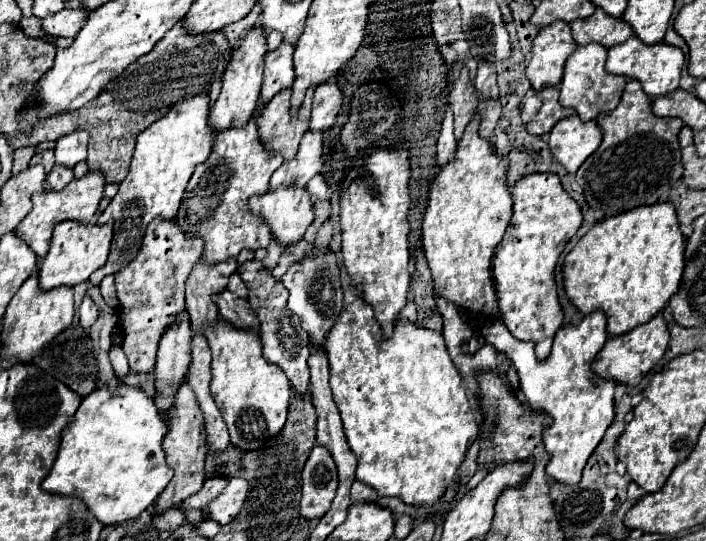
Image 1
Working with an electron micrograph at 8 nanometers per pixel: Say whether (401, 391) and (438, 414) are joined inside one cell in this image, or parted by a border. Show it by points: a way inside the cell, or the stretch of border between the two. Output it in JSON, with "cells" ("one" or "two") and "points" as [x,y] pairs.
{"cells":"one","points":[[422,402]]}

